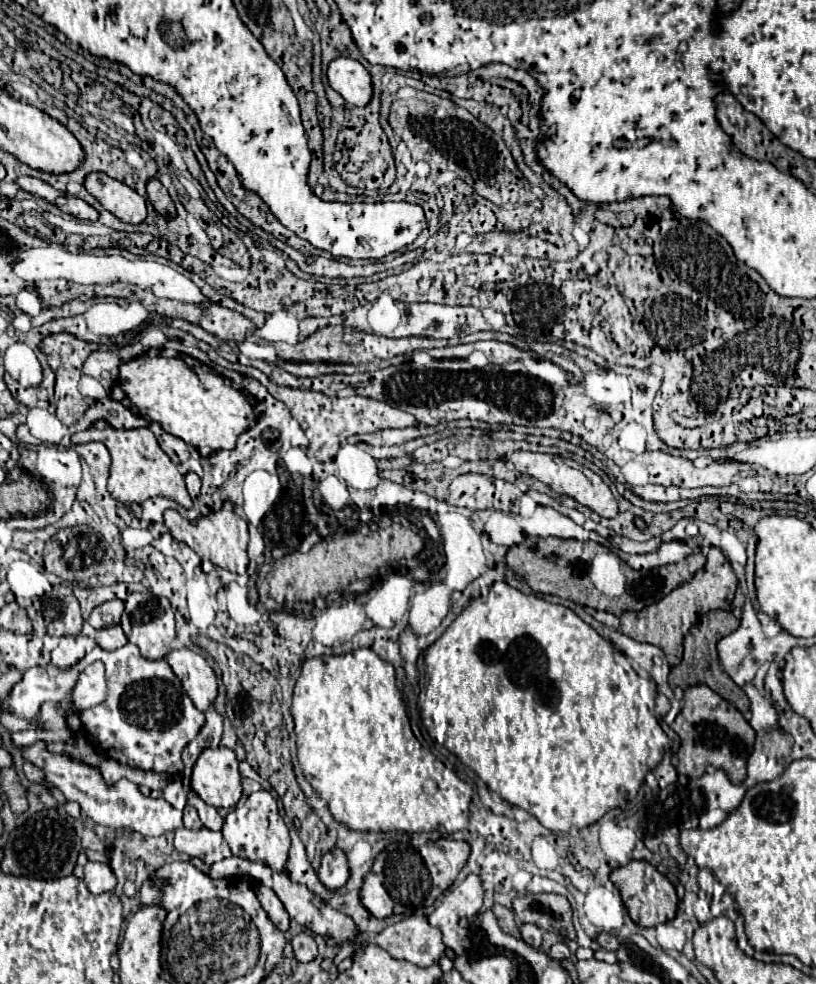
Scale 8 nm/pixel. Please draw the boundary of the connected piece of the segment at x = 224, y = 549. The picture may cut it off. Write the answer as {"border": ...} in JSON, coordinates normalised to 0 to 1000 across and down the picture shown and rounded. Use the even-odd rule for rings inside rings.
{"border":[[[271,516],[268,520],[259,520],[256,524],[249,524],[244,528],[229,528],[224,524],[219,524],[219,520],[214,518],[205,518],[202,520],[202,535],[207,537],[210,545],[219,551],[227,551],[232,557],[237,557],[246,567],[259,569],[266,579],[261,579],[255,583],[256,586],[265,586],[270,597],[277,596],[276,579],[282,581],[282,591],[290,591],[294,596],[303,598],[305,584],[303,576],[305,567],[303,562],[303,551],[305,551],[305,543],[303,543],[303,530],[298,526],[293,526],[286,518],[281,516]]]}

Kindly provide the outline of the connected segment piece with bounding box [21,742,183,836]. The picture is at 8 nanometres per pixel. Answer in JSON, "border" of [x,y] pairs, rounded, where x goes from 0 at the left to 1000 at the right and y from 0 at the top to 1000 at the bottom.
{"border":[[[43,754],[40,758],[28,758],[26,766],[28,766],[31,774],[38,774],[40,778],[45,778],[55,785],[55,793],[60,797],[72,801],[82,813],[94,815],[99,819],[99,825],[124,839],[161,841],[175,850],[197,850],[207,843],[217,843],[224,839],[222,825],[214,823],[212,819],[207,819],[207,815],[202,815],[200,811],[188,813],[183,809],[175,809],[170,805],[168,797],[158,795],[156,791],[131,797],[126,793],[121,780],[89,772],[82,766],[65,766],[58,762],[58,754]]]}

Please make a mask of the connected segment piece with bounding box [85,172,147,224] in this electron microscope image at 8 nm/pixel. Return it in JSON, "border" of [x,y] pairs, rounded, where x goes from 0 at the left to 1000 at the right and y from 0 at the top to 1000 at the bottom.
{"border":[[[109,177],[104,183],[104,191],[124,205],[129,213],[134,213],[151,226],[173,228],[180,222],[178,203],[163,191],[134,181],[131,177]]]}

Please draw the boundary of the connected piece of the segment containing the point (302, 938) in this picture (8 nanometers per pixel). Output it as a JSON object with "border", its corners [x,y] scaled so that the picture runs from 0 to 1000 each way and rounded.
{"border":[[[369,947],[364,949],[359,955],[359,965],[362,965],[362,972],[366,978],[381,978],[386,972],[390,971],[390,962],[386,959],[386,953],[379,949],[379,947]]]}

